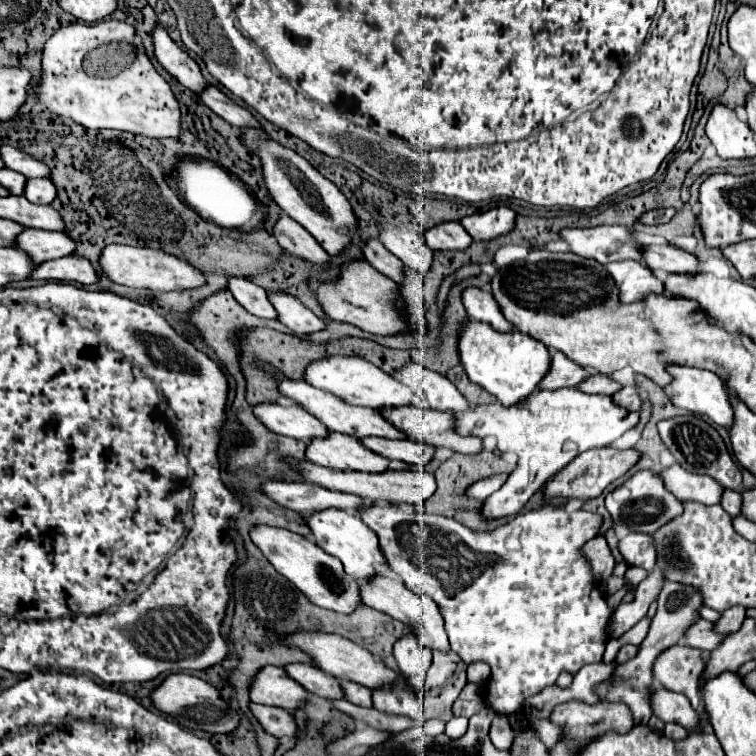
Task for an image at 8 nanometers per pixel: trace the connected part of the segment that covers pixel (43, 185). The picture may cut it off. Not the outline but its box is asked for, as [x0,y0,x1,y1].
[24,178,56,204]

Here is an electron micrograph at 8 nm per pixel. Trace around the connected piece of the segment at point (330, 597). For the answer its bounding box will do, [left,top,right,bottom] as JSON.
[250,526,362,614]

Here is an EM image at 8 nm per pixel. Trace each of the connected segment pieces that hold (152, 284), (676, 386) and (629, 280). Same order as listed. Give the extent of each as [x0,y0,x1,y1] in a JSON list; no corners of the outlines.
[[100,244,206,292],[666,366,736,428],[608,260,666,302]]

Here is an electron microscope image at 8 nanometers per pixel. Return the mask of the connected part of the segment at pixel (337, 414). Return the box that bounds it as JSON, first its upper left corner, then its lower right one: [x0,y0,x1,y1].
[278,378,406,440]

